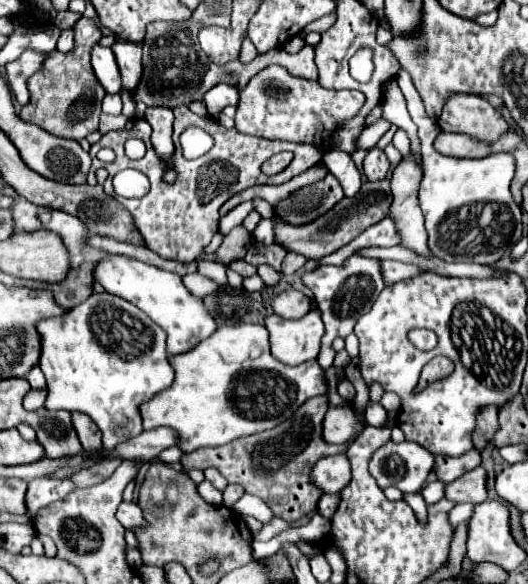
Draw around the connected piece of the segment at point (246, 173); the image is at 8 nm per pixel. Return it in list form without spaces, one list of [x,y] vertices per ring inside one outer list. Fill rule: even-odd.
[[[177,106],[175,108],[175,122],[173,122],[173,140],[175,140],[175,170],[177,170],[177,182],[173,182],[173,186],[165,186],[165,182],[157,180],[157,154],[151,148],[149,142],[151,136],[151,126],[147,124],[145,118],[131,118],[127,120],[123,130],[115,130],[115,132],[107,132],[101,142],[91,146],[91,158],[93,158],[93,166],[87,178],[87,184],[95,186],[97,184],[97,176],[95,170],[105,168],[109,172],[103,190],[117,198],[125,210],[129,210],[129,214],[135,220],[137,230],[141,232],[145,246],[151,248],[153,252],[157,252],[161,258],[169,258],[169,260],[177,260],[177,262],[193,262],[197,256],[203,254],[203,248],[211,242],[213,234],[219,228],[219,208],[237,192],[255,186],[255,184],[285,184],[289,182],[293,176],[305,172],[307,168],[315,166],[323,154],[317,154],[317,150],[313,150],[313,146],[299,146],[299,144],[289,144],[289,142],[281,142],[281,140],[265,140],[265,138],[257,138],[257,136],[249,136],[249,134],[241,134],[235,128],[225,128],[221,124],[217,124],[215,118],[211,116],[197,116],[193,114],[187,106]],[[187,126],[197,126],[201,130],[205,130],[207,134],[213,136],[215,144],[213,148],[203,154],[201,158],[195,160],[187,160],[181,154],[181,146],[179,146],[179,136]],[[127,138],[141,138],[147,146],[147,154],[141,160],[131,160],[125,156],[123,144]],[[99,148],[113,148],[117,154],[115,164],[109,166],[101,166],[101,162],[97,160],[97,152]],[[281,150],[291,150],[295,154],[293,162],[287,166],[285,172],[281,172],[275,178],[269,178],[265,174],[261,174],[261,164],[273,154],[273,152],[281,152]],[[125,168],[133,168],[139,170],[143,174],[147,174],[151,188],[147,192],[147,196],[143,198],[121,198],[115,194],[111,180],[119,170]]]

